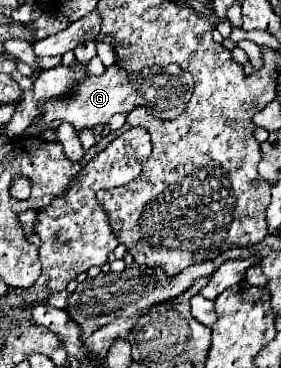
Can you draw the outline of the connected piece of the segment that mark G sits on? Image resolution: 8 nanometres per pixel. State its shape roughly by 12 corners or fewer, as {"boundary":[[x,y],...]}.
{"boundary":[[111,65],[73,99],[41,103],[33,125],[105,125],[135,107],[183,111],[193,93],[179,65],[127,75]]}

